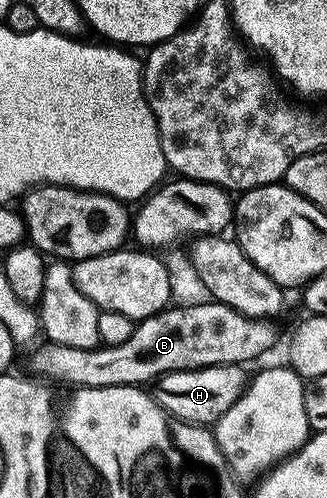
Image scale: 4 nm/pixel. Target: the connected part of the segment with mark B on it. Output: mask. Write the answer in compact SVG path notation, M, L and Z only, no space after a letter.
M209 300L195 306L171 305L158 314L141 319L135 325L132 336L124 340L124 344L96 348L68 348L55 342L47 341L34 356L34 366L39 375L65 384L71 388L87 386L88 388L104 388L105 386L142 386L171 374L177 370L199 370L209 366L236 366L247 364L253 358L261 356L265 350L274 346L274 332L271 323L266 320L248 318L231 307L215 300Z

